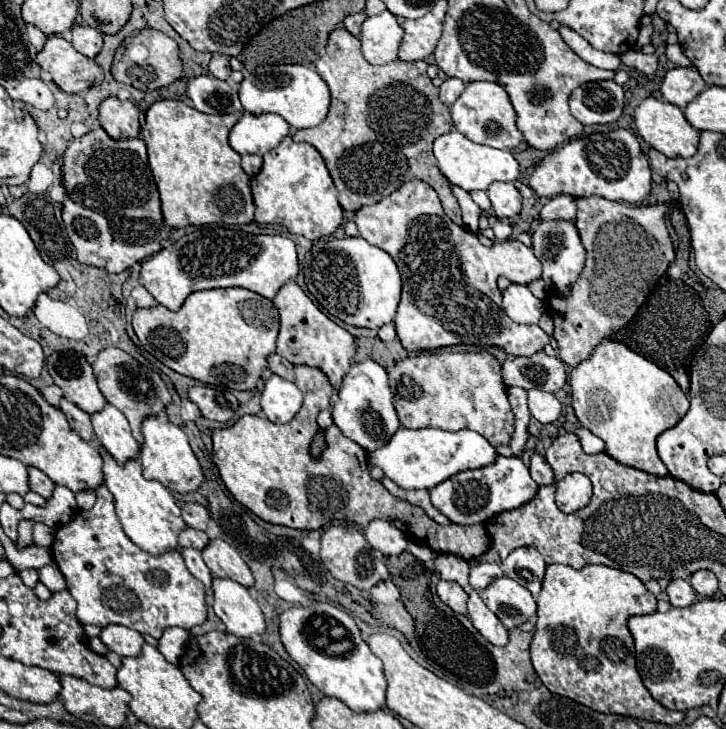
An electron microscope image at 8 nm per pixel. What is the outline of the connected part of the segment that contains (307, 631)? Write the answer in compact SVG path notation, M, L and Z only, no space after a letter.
M315 601L311 607L293 607L281 615L281 641L307 679L327 697L343 701L351 711L377 711L385 707L387 681L383 663L363 641L353 617L333 603Z

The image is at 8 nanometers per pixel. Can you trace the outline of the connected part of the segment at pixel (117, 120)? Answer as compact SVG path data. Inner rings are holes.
M107 97L99 105L99 123L111 139L131 139L139 135L139 109L131 101Z

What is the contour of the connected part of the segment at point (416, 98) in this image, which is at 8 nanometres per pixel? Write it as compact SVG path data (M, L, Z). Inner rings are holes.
M345 27L329 35L325 55L315 61L317 73L331 89L331 107L325 121L311 129L299 129L293 141L313 145L331 173L339 191L339 203L347 211L375 205L401 183L421 179L441 197L445 213L461 223L461 207L451 183L441 175L431 151L435 137L453 131L449 107L441 103L439 89L427 77L425 61L393 61L377 67L361 55L361 43Z

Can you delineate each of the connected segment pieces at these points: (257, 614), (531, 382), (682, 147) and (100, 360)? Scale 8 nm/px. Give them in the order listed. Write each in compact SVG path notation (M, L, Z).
M213 579L213 591L213 609L215 615L223 621L227 633L233 633L241 639L265 633L265 615L259 603L243 585L231 579Z
M537 351L531 357L507 357L501 373L507 387L515 385L549 393L557 393L567 381L563 361L557 357L549 357L543 351Z
M647 97L637 109L635 109L635 125L639 135L657 151L661 151L667 157L691 157L697 151L699 145L699 131L693 129L689 125L689 121L685 119L683 111L669 103L669 101L661 101L655 97Z
M107 347L107 349L97 353L97 359L93 363L93 375L97 379L99 391L103 393L105 401L111 403L113 407L117 407L127 417L133 437L141 443L143 441L143 437L141 437L141 417L159 415L171 403L171 395L169 395L167 385L161 379L161 375L153 369L143 367L129 353L117 349L117 347Z

